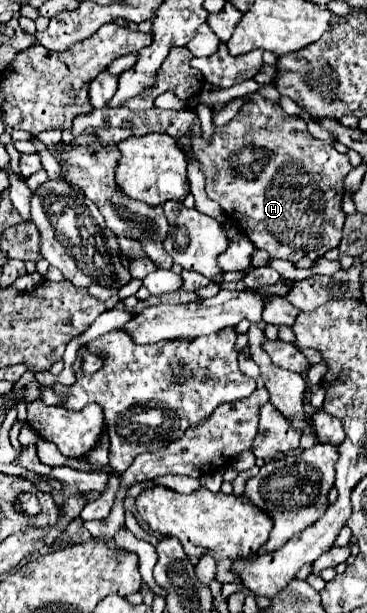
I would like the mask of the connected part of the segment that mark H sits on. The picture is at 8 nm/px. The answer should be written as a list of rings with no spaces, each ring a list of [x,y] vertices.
[[[253,93],[233,121],[215,129],[211,143],[203,137],[191,137],[191,141],[193,153],[207,179],[209,199],[217,201],[221,209],[233,217],[237,227],[241,227],[257,249],[265,249],[275,259],[299,261],[301,257],[311,257],[317,261],[329,249],[339,245],[345,221],[341,211],[343,177],[351,171],[349,157],[337,153],[333,145],[315,139],[301,117],[289,117],[279,103],[271,103]]]

